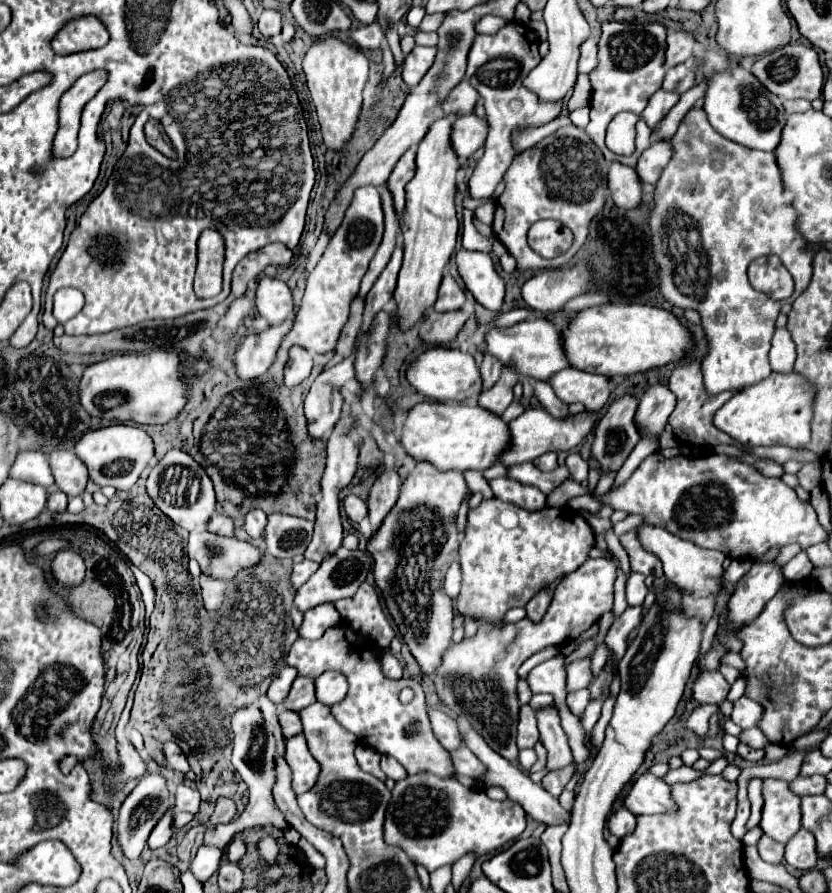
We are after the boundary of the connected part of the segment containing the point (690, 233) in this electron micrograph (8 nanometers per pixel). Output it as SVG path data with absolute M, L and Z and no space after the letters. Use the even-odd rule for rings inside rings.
M695 108L687 112L671 142L675 154L657 182L655 206L649 220L653 254L659 264L661 294L673 306L685 310L695 308L701 314L701 322L709 338L709 356L703 360L701 366L707 392L741 392L743 388L753 386L771 374L767 354L771 348L775 318L783 304L793 302L795 296L799 296L807 288L811 278L813 250L805 250L807 242L799 236L795 228L795 210L783 196L779 166L775 164L773 152L753 150L723 138L709 124L707 114ZM763 254L775 254L783 260L783 266L795 280L795 290L791 298L771 300L763 292L757 292L753 286L749 286L747 266Z

